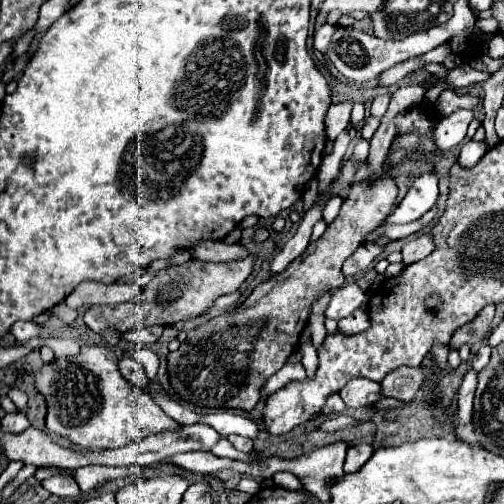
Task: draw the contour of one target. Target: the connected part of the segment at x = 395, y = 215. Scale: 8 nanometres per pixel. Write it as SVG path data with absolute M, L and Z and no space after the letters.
M427 171L413 181L407 195L397 205L397 209L385 219L385 223L395 225L415 221L437 203L437 197L439 197L439 175L435 171Z

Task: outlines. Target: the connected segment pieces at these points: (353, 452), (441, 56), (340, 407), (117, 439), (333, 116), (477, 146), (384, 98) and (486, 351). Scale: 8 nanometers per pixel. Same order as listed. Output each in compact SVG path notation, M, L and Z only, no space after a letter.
M361 443L361 445L353 445L353 447L349 447L344 462L344 472L353 473L353 471L361 469L361 467L369 461L371 455L373 455L373 447L367 445L367 443Z
M443 44L422 55L422 67L427 63L442 63L451 53L448 44Z
M331 395L329 399L327 399L327 403L325 403L325 407L323 407L323 415L339 415L339 413L343 413L345 411L345 403L343 403L343 399L339 397L339 395Z
M83 345L79 355L67 357L67 359L55 359L51 363L45 363L41 369L35 371L35 389L45 397L47 401L47 415L45 415L45 425L49 431L67 437L75 445L83 449L115 449L121 445L127 445L131 441L139 441L151 433L171 429L173 425L177 427L175 419L171 419L153 399L151 395L139 391L123 379L117 367L117 355L103 345Z
M337 103L335 109L329 109L327 111L327 117L325 117L325 125L327 125L327 137L329 139L335 139L349 123L349 115L351 115L351 107L353 103Z
M471 139L471 141L467 141L465 145L463 145L463 149L461 149L461 153L459 153L459 163L463 165L463 167L473 167L485 153L487 153L487 143L485 143L485 139L483 141L475 141L475 139Z
M383 93L383 95L377 95L371 103L371 115L381 119L387 111L387 105L389 105L389 99L391 99L391 93Z
M481 343L479 347L475 347L473 351L473 369L475 371L481 371L487 363L489 363L489 357L491 357L491 347L487 343Z

